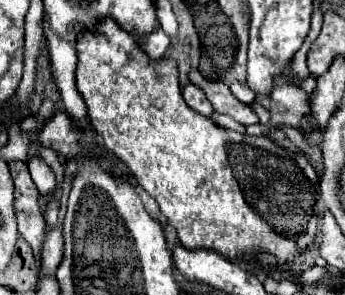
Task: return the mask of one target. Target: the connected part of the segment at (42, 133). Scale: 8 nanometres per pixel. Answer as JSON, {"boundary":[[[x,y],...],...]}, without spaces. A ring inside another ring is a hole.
{"boundary":[[[57,112],[37,134],[37,140],[45,148],[53,148],[65,156],[79,154],[79,130],[65,112]]]}

